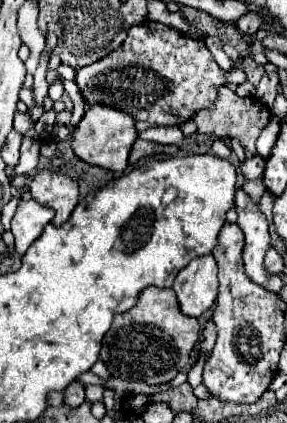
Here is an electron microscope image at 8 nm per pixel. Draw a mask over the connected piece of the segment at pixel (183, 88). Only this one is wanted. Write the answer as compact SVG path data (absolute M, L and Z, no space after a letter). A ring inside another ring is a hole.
M146 21L142 25L130 27L128 37L118 49L114 49L108 57L96 61L96 65L80 67L76 75L76 83L90 105L106 103L118 107L120 111L130 113L136 119L138 131L146 131L150 127L160 127L160 125L182 125L188 119L192 119L200 109L208 109L214 105L216 91L220 85L227 83L239 85L245 81L247 81L246 75L240 69L232 68L230 71L220 69L202 41L190 39L184 33L156 21Z

